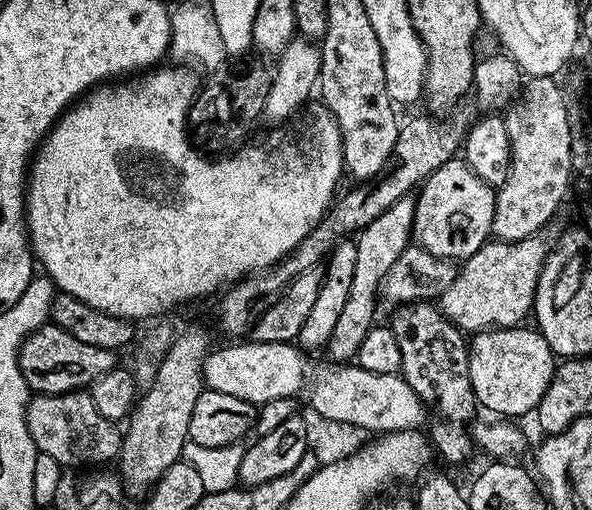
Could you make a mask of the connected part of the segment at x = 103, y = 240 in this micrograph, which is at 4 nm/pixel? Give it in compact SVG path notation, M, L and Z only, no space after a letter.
M161 65L148 73L138 74L132 81L98 85L82 95L41 140L35 152L35 158L27 171L25 193L27 234L31 240L36 262L40 266L41 263L45 266L42 267L44 274L53 280L54 288L58 292L91 305L91 309L99 309L108 315L123 317L130 321L138 321L137 319L149 321L154 317L164 316L166 314L164 311L169 311L180 303L189 303L192 299L203 298L204 295L215 294L216 296L222 289L228 288L265 267L272 267L274 263L290 255L295 245L299 245L299 241L303 241L303 237L310 235L317 224L325 218L338 194L337 182L345 171L341 130L335 117L324 109L318 110L318 115L307 116L302 123L294 122L292 125L281 125L270 130L273 132L262 143L251 144L250 142L232 152L228 157L212 159L202 155L189 141L187 123L183 115L181 119L181 95L189 95L193 91L190 68L185 65L165 66Z

